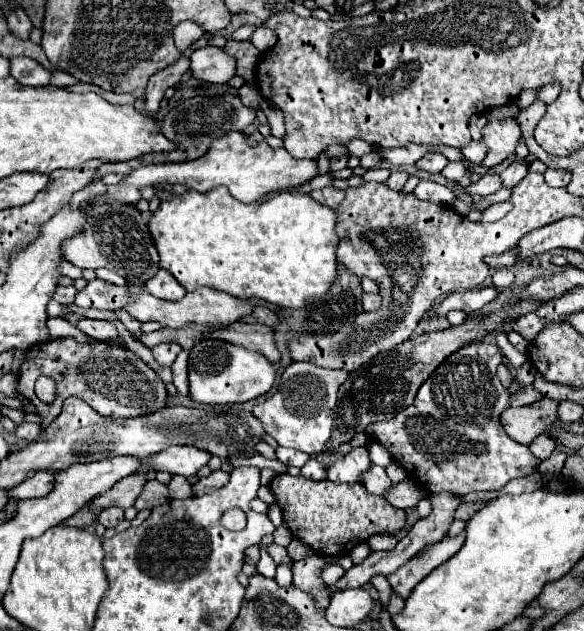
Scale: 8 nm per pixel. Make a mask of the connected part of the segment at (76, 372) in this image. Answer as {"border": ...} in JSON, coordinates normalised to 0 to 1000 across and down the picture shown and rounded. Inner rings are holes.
{"border":[[[120,534],[58,547],[48,556],[48,566],[34,585],[31,620],[41,623],[41,629],[48,629],[55,642],[65,648],[65,655],[72,658],[72,674],[86,674],[96,664],[96,658],[104,655],[111,632],[120,626],[134,626],[147,632],[147,639],[178,661],[212,661],[212,664],[274,651],[288,632],[284,610],[274,604],[274,597],[253,578],[247,578],[243,569],[233,566],[223,553],[188,550],[175,540],[164,540],[158,547],[140,547]],[[68,594],[79,594],[96,604],[96,632],[89,642],[72,639],[58,623],[58,607]],[[158,620],[161,620],[161,635],[154,632]]]}

